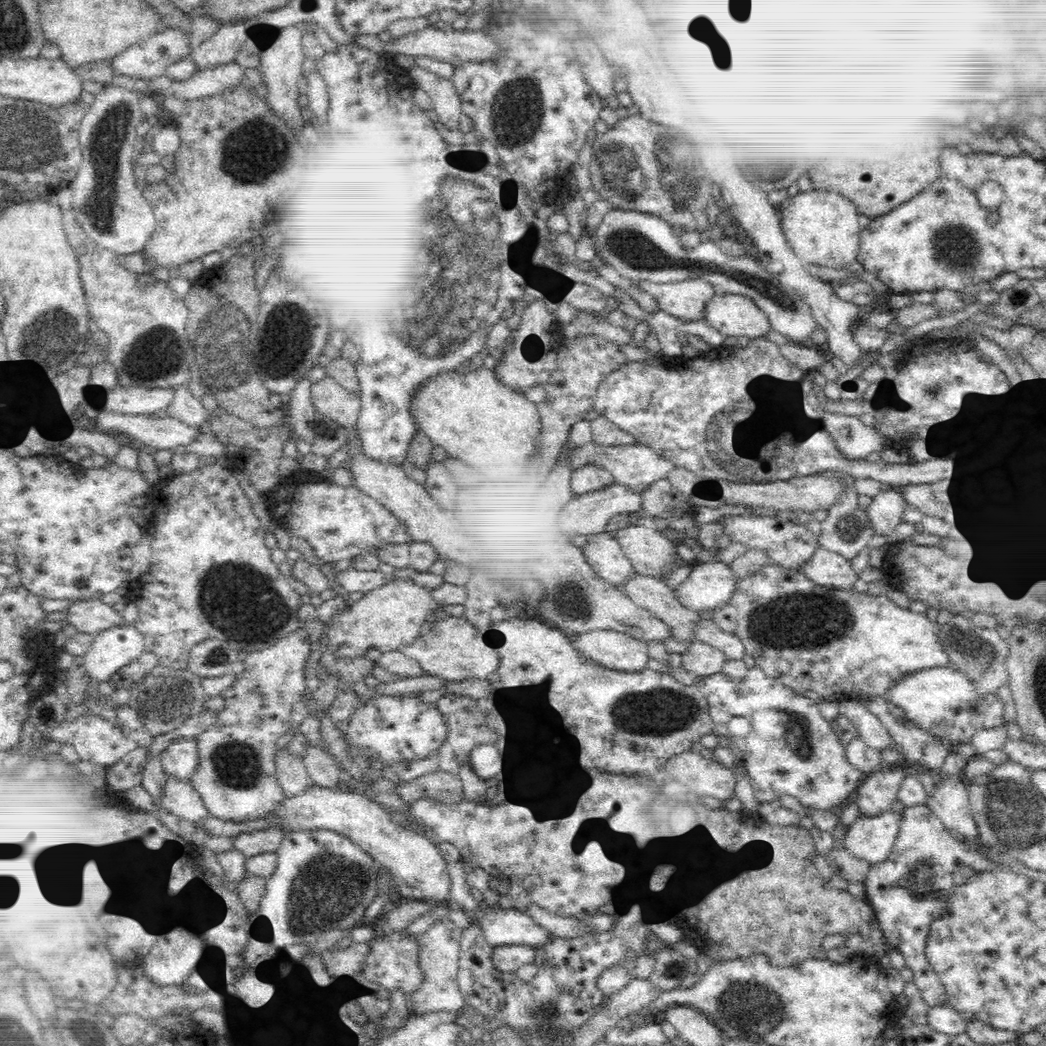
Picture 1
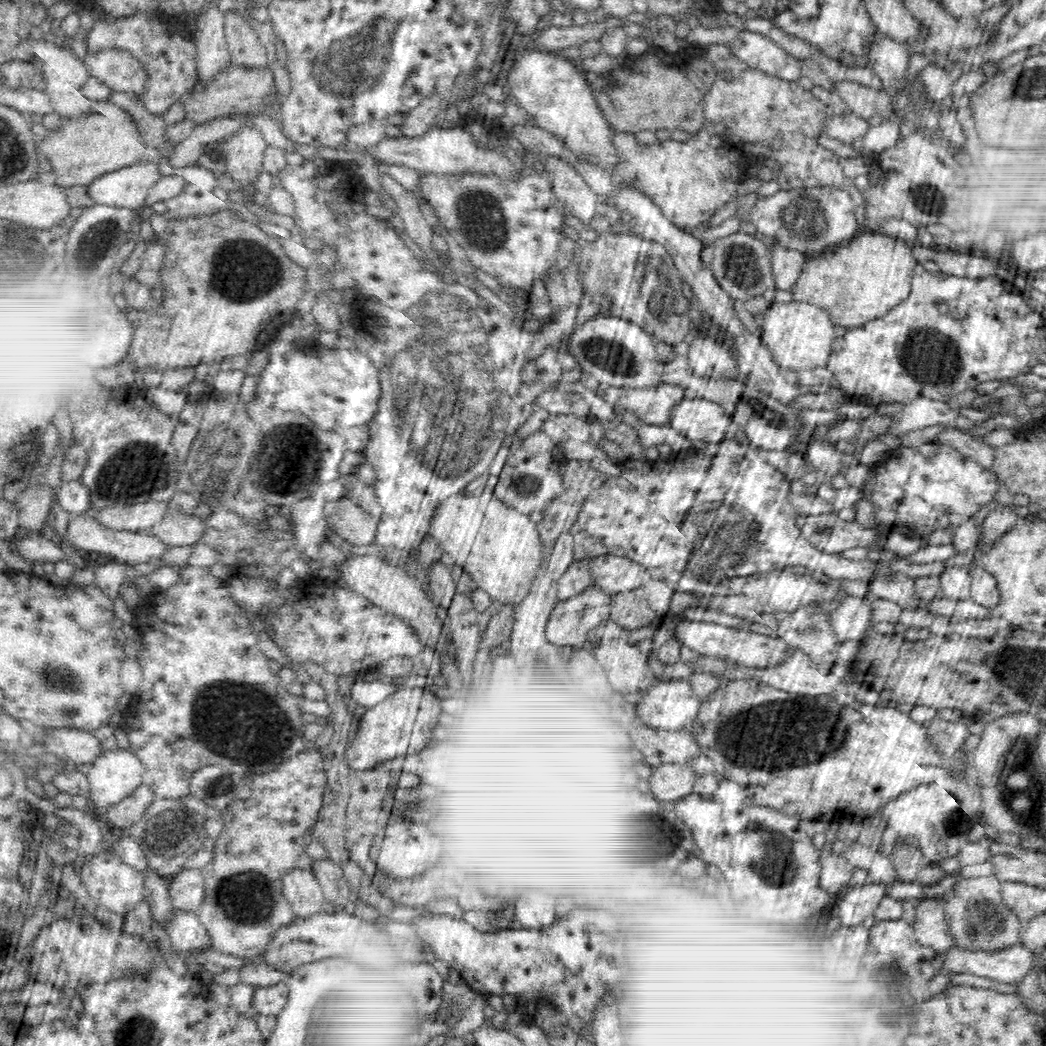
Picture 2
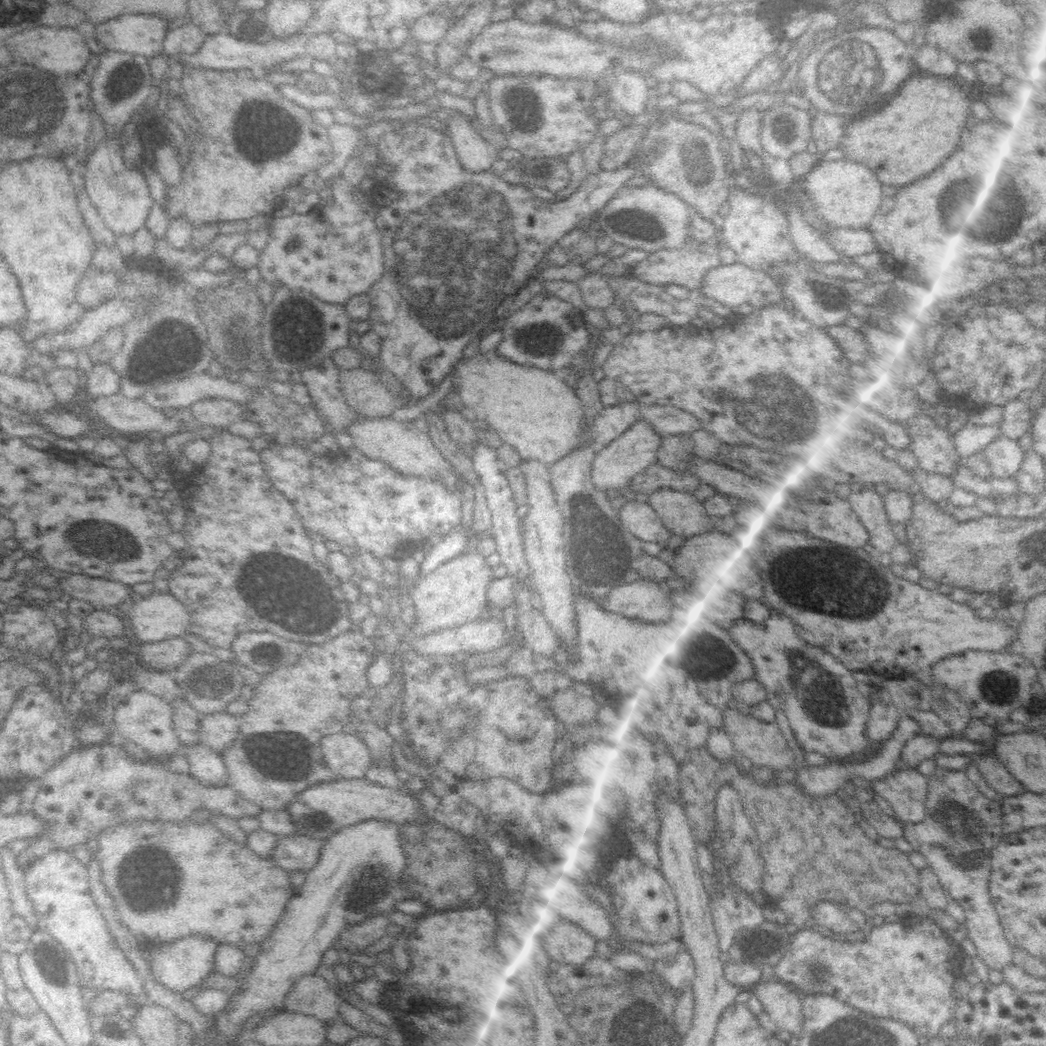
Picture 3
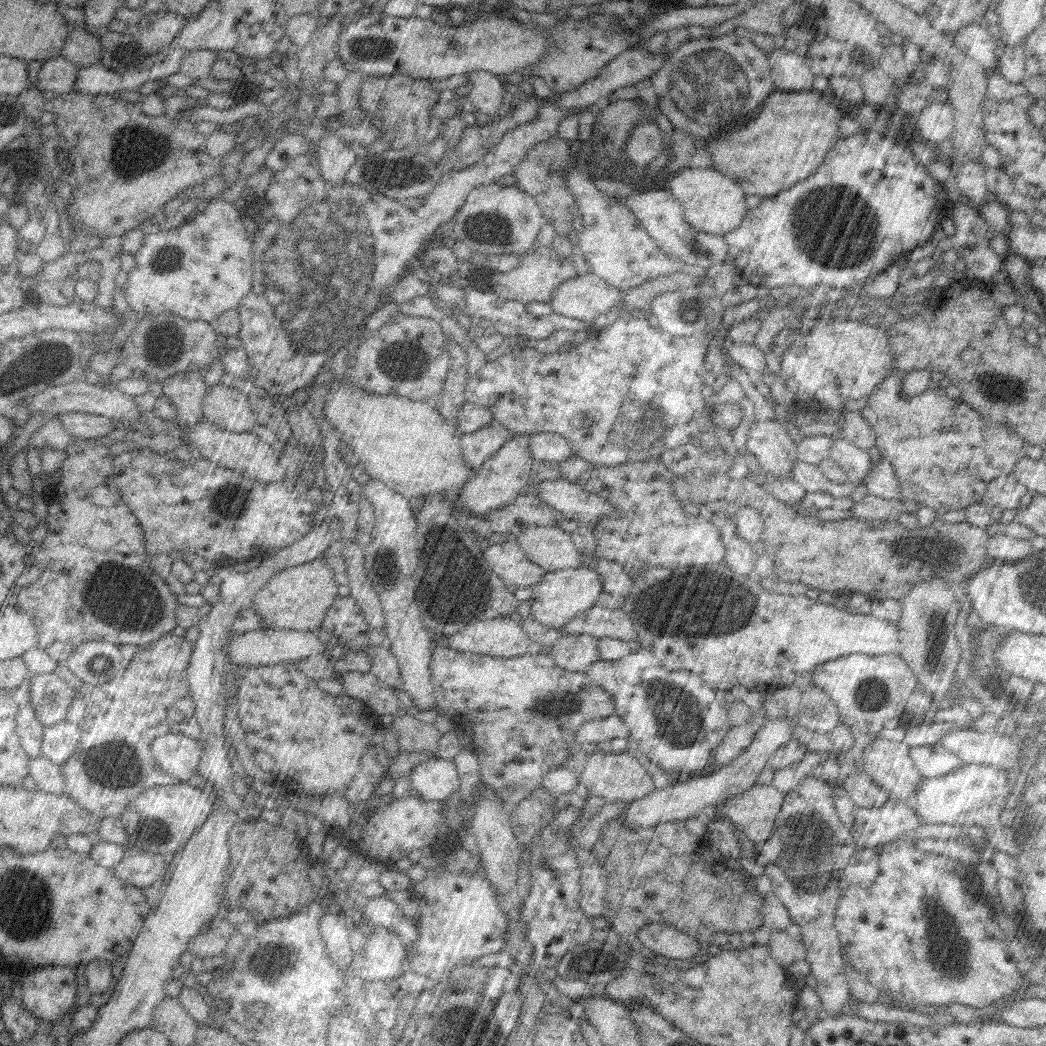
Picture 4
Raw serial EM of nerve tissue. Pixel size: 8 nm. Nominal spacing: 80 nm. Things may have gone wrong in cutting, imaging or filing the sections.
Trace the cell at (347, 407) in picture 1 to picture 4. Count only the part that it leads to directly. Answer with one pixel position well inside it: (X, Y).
(223, 407)

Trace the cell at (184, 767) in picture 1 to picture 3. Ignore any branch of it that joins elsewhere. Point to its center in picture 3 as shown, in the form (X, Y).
(218, 732)

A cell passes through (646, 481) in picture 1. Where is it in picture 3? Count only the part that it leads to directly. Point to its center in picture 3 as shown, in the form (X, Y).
(666, 421)

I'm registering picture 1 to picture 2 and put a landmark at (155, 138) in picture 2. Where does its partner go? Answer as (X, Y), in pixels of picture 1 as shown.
(189, 31)

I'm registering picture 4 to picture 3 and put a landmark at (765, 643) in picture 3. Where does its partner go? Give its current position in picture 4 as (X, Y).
(625, 678)

